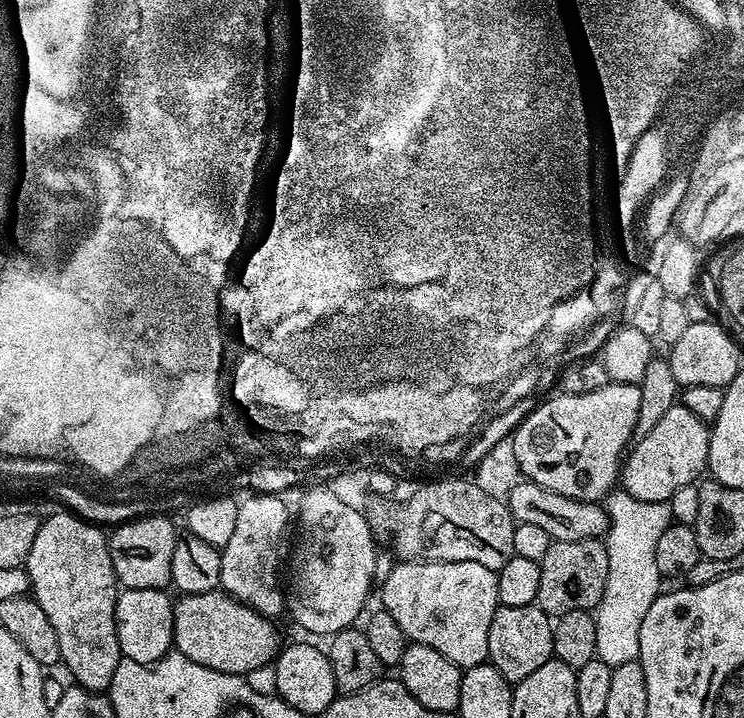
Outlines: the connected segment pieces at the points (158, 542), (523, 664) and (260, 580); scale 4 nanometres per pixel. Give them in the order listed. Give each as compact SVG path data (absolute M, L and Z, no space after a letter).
M147 514L121 523L108 536L108 549L114 566L114 574L121 589L167 589L172 582L170 562L174 558L174 542L178 529L164 514Z
M536 604L530 606L501 606L490 622L490 642L487 663L495 666L498 674L515 686L522 678L534 674L542 665L553 659L553 621Z
M252 494L249 500L239 501L238 522L235 525L234 535L220 554L220 588L233 599L239 600L261 615L276 618L279 612L286 608L286 596L282 591L282 576L276 563L280 560L280 543L284 540L284 531L288 528L288 508L283 504L281 497L276 494Z

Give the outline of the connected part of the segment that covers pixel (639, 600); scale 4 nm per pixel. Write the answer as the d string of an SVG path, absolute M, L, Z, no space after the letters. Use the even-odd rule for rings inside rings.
M623 490L609 491L606 497L608 573L606 590L594 615L598 626L596 659L606 662L612 669L622 666L622 662L640 659L638 633L642 631L646 610L650 610L654 598L662 591L662 577L658 562L654 562L654 550L658 538L662 538L662 530L674 522L672 506L668 502L638 502L638 498Z

